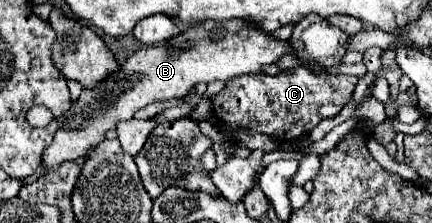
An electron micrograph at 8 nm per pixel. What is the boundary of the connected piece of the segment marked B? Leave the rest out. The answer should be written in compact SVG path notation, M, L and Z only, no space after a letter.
M205 21L205 25L189 27L185 33L165 41L165 45L153 45L135 51L127 63L113 75L109 75L95 89L83 89L77 103L59 117L59 129L53 143L45 149L43 161L47 169L85 157L89 147L99 145L105 139L105 131L115 129L123 119L129 121L147 103L185 97L197 83L227 81L241 73L257 73L263 65L273 65L277 59L289 53L287 41L277 41L261 29L241 25L241 21Z

